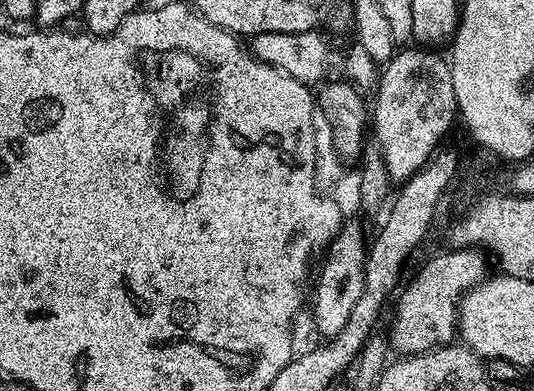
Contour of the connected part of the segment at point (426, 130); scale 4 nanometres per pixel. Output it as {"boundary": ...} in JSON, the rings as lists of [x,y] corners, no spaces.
{"boundary":[[[408,48],[385,62],[374,95],[374,137],[394,183],[408,181],[429,161],[458,115],[451,64],[433,50]]]}

